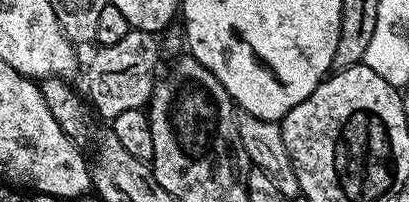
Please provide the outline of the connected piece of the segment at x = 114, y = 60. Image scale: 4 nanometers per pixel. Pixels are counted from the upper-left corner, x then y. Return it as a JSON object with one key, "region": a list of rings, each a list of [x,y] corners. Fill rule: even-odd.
{"region":[[[131,28],[127,36],[123,36],[123,40],[118,40],[116,44],[94,49],[89,71],[85,74],[85,86],[89,89],[88,101],[100,117],[102,114],[105,120],[112,120],[119,116],[119,112],[140,110],[148,103],[153,95],[153,83],[159,74],[157,42],[154,35]]]}

